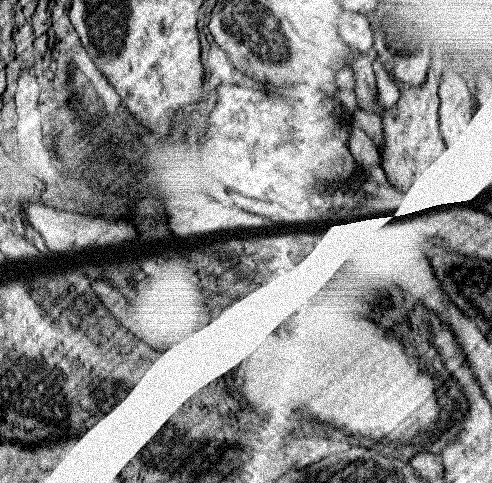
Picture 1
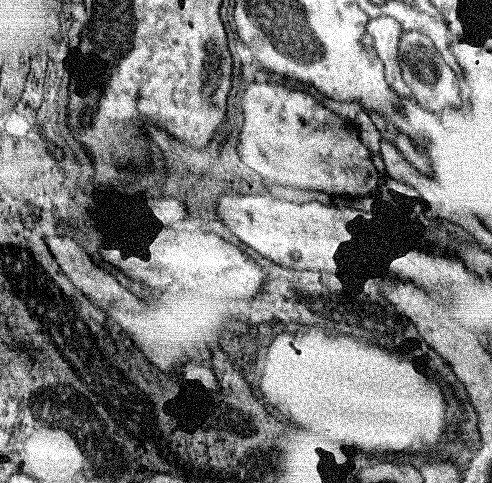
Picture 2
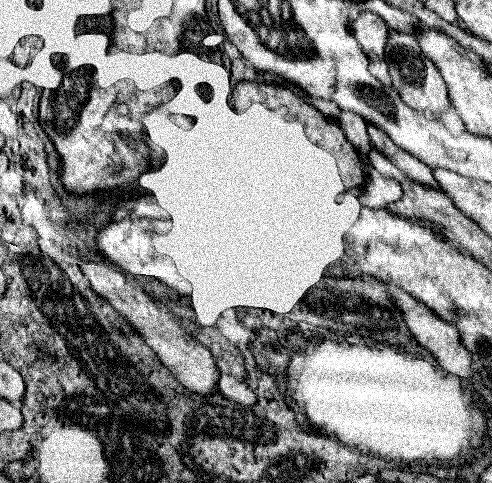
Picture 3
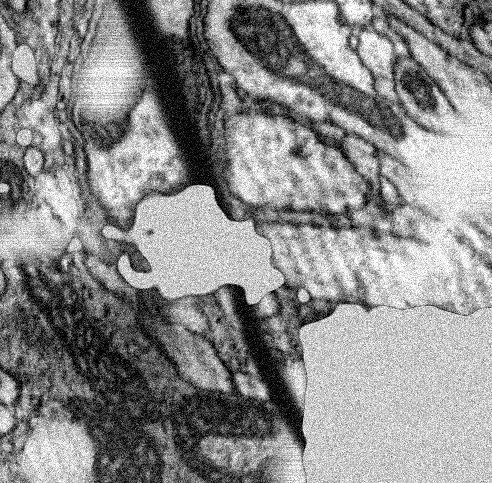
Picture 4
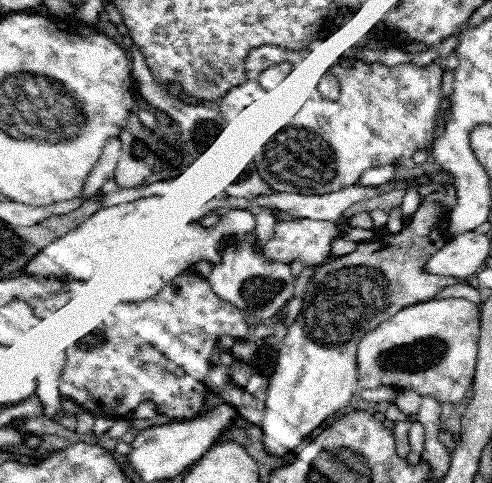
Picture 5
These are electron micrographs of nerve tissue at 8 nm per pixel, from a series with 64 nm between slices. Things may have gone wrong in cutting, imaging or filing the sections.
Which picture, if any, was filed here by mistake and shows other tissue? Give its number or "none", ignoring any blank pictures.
5

